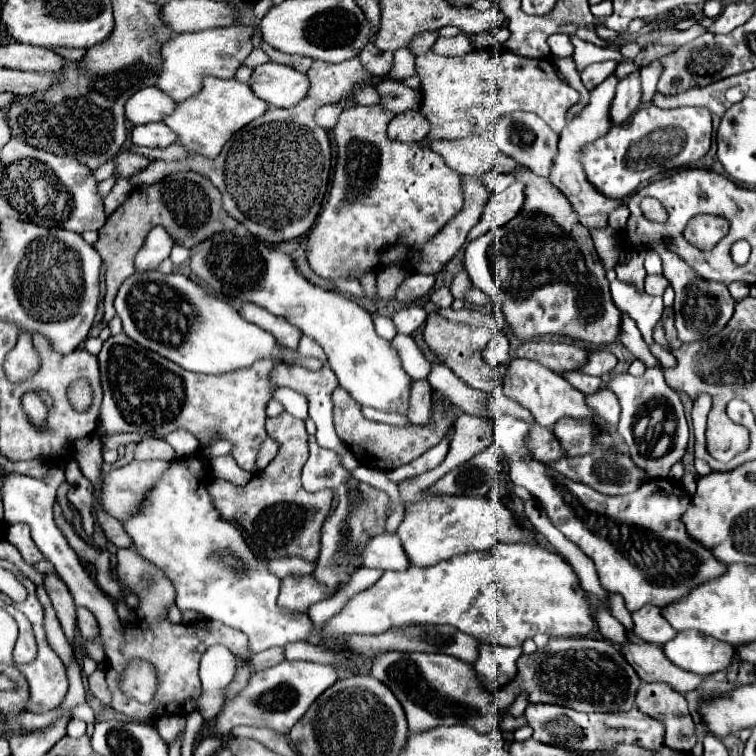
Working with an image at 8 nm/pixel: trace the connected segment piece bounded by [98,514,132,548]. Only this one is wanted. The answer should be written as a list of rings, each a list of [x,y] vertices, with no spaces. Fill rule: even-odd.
[[[98,514],[98,522],[100,522],[100,528],[104,530],[106,538],[108,538],[114,546],[120,546],[120,548],[132,546],[130,536],[122,530],[120,520],[116,520],[116,518],[110,516],[110,514]]]

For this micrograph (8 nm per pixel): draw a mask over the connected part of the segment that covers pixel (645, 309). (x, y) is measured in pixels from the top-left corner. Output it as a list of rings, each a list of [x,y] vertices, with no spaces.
[[[614,280],[610,284],[610,294],[612,294],[616,308],[633,318],[643,340],[647,344],[652,344],[654,342],[652,329],[661,319],[662,308],[664,308],[662,296],[648,296],[646,292],[638,292],[636,288],[632,288],[620,280]]]

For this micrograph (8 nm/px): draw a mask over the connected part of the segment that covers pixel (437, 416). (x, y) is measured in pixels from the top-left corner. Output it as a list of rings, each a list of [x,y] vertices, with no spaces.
[[[340,386],[332,392],[332,400],[334,400],[334,426],[336,426],[336,434],[340,436],[340,440],[344,444],[348,444],[350,452],[358,458],[360,464],[364,464],[368,468],[378,468],[382,472],[404,466],[404,464],[412,462],[414,458],[418,458],[420,454],[424,454],[428,448],[436,446],[448,434],[448,430],[452,428],[456,419],[454,406],[440,392],[432,392],[432,402],[448,405],[448,409],[446,411],[438,410],[432,406],[432,422],[426,426],[416,426],[416,424],[390,426],[390,424],[372,422],[362,416],[360,404],[356,404],[350,398],[350,394],[346,394],[346,390],[342,390]]]

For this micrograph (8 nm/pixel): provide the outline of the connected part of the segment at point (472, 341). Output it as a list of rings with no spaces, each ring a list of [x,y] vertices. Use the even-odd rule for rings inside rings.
[[[430,312],[424,326],[424,342],[428,344],[430,352],[436,354],[438,360],[446,364],[456,376],[460,376],[468,386],[480,388],[482,392],[492,392],[496,380],[496,368],[490,366],[482,354],[490,338],[492,338],[490,328],[472,328],[472,326],[448,322],[438,312]]]

